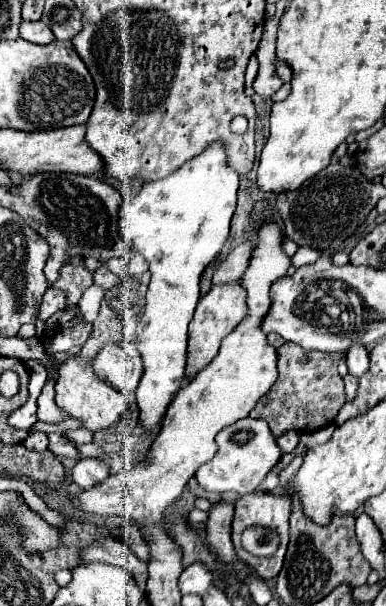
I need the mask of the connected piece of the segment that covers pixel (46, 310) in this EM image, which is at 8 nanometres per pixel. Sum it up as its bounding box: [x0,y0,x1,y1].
[39,287,67,321]

